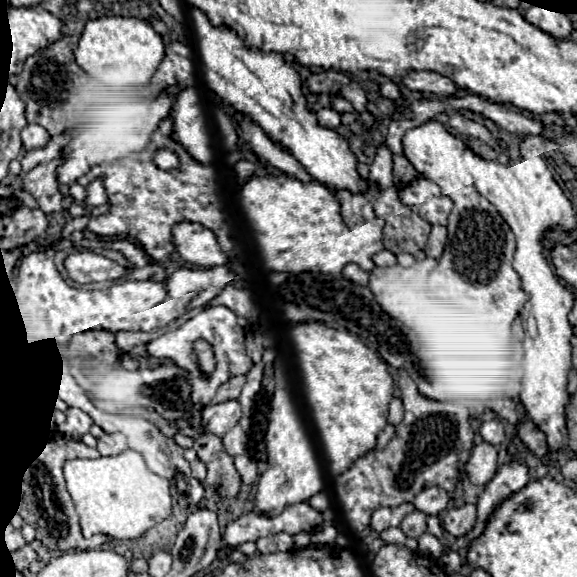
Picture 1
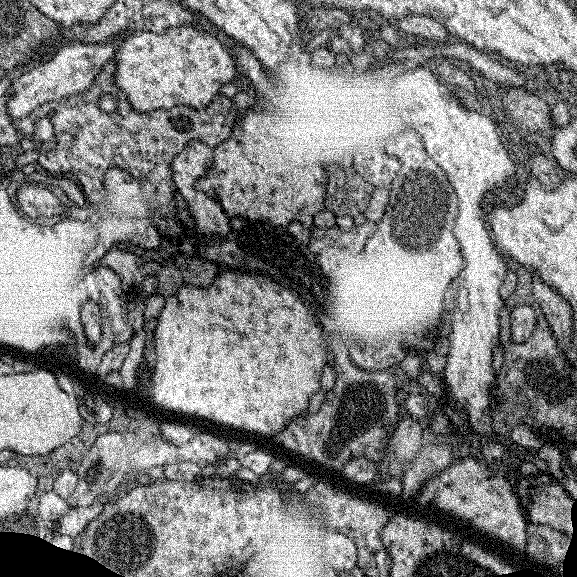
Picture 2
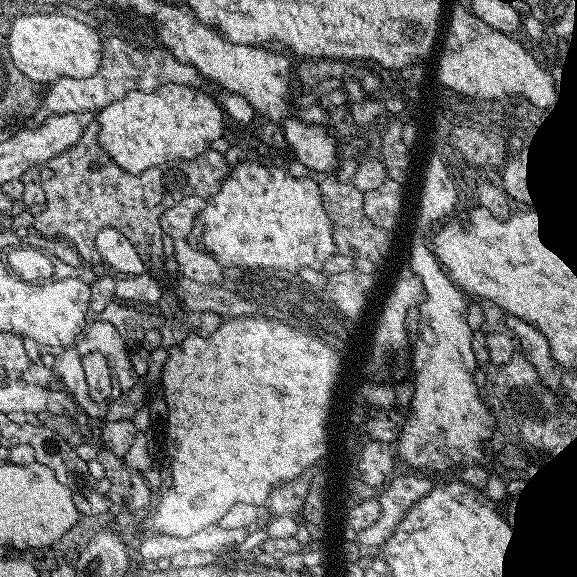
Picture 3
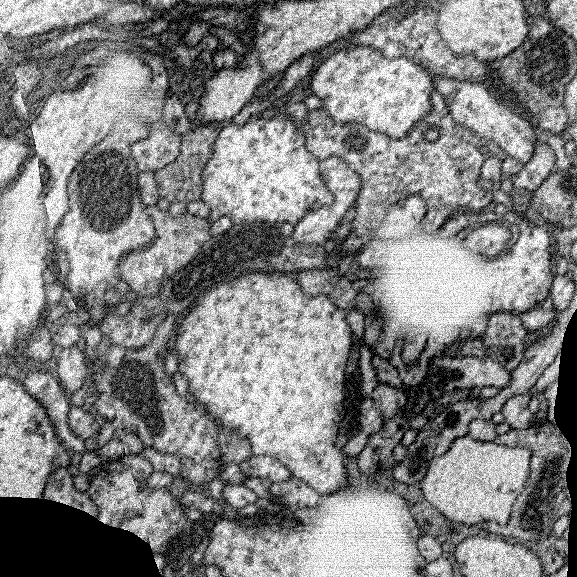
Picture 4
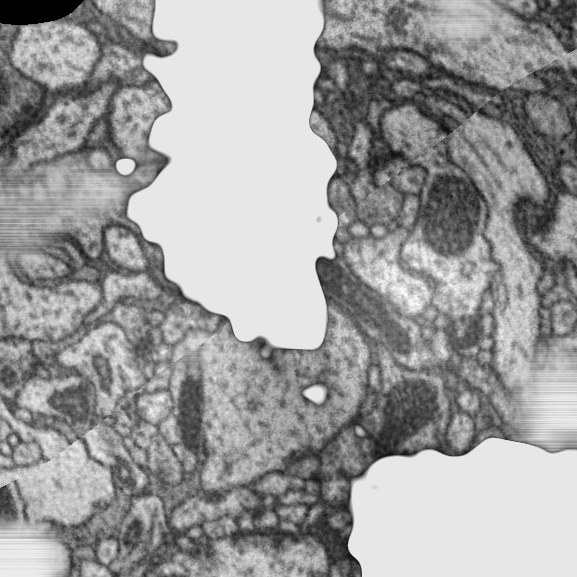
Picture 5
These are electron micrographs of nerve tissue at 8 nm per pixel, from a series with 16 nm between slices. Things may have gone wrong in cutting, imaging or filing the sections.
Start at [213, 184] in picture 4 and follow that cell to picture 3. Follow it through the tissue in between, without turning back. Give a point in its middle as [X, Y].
[264, 219]

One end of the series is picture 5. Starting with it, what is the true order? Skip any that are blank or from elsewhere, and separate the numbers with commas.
5, 1, 2, 4, 3

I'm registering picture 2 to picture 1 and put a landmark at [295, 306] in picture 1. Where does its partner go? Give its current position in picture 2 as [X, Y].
[252, 255]

